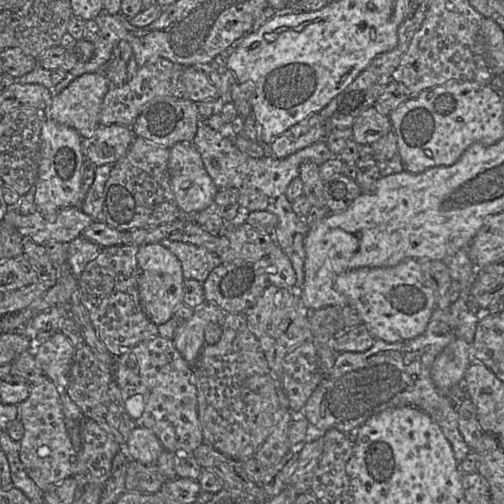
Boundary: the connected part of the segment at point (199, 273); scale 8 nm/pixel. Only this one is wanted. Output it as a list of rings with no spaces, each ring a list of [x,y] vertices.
[[[168,239],[159,243],[178,258],[184,279],[194,279],[203,283],[211,271],[221,264],[216,253],[202,246]]]

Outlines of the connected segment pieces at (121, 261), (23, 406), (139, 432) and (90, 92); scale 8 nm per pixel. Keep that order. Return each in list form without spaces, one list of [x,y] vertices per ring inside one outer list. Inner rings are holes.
[[[137,245],[106,247],[89,262],[78,285],[81,301],[89,312],[99,339],[115,358],[144,340],[158,335],[158,326],[152,323],[142,310],[138,292]]]
[[[45,378],[40,383],[32,384],[28,397],[17,405],[19,419],[24,426],[23,438],[19,442],[19,458],[29,477],[41,491],[54,483],[72,477],[77,472],[77,455],[69,438],[60,390]]]
[[[135,427],[126,443],[126,452],[131,460],[143,465],[156,465],[159,455],[164,451],[160,440],[152,430]]]
[[[86,73],[53,95],[45,109],[47,118],[74,128],[83,139],[93,135],[99,126],[99,114],[109,89],[104,73]]]

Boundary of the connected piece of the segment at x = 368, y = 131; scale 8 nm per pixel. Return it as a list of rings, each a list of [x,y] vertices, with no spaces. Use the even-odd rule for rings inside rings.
[[[371,106],[364,110],[352,125],[352,137],[359,145],[373,144],[392,130],[389,116],[382,114],[376,106]]]

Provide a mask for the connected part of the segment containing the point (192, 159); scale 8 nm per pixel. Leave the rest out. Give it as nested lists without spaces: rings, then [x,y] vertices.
[[[178,142],[169,149],[168,173],[182,215],[202,211],[218,192],[192,142]]]

